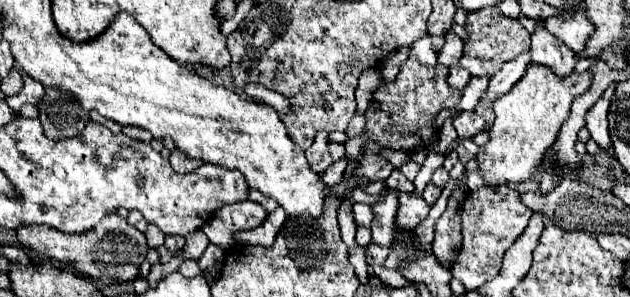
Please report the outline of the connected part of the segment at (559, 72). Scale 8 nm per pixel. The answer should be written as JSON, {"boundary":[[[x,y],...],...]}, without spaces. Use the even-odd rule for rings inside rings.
{"boundary":[[[538,26],[538,30],[532,34],[530,54],[534,64],[550,68],[558,78],[570,76],[576,66],[574,52],[542,26]]]}

